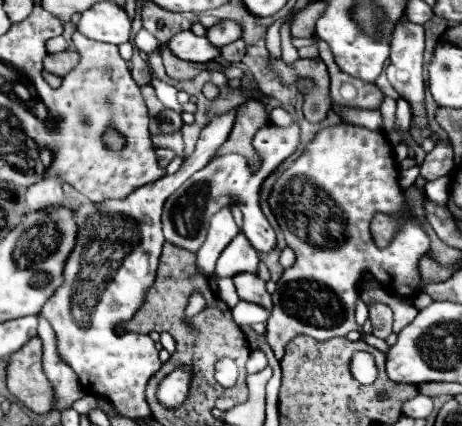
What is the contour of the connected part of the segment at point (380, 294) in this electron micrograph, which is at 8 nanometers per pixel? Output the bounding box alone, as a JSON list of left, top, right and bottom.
[362,280,418,334]

